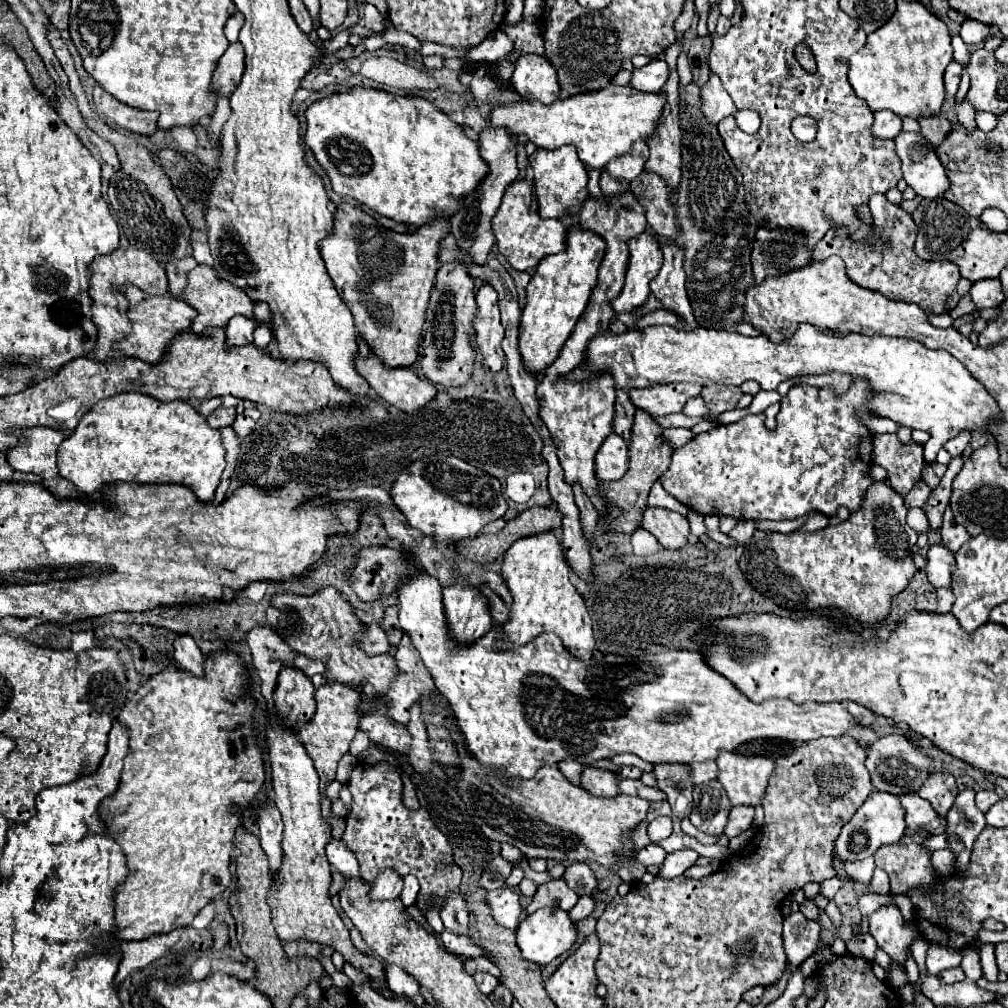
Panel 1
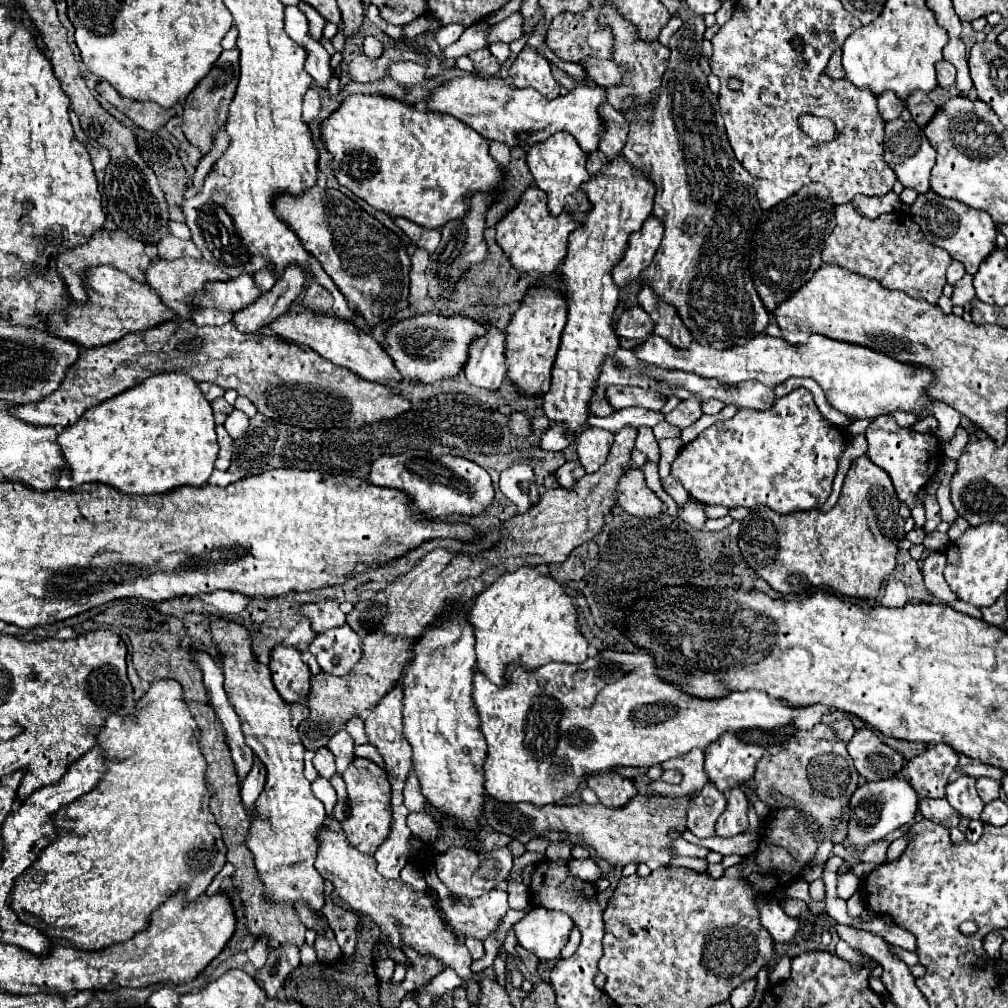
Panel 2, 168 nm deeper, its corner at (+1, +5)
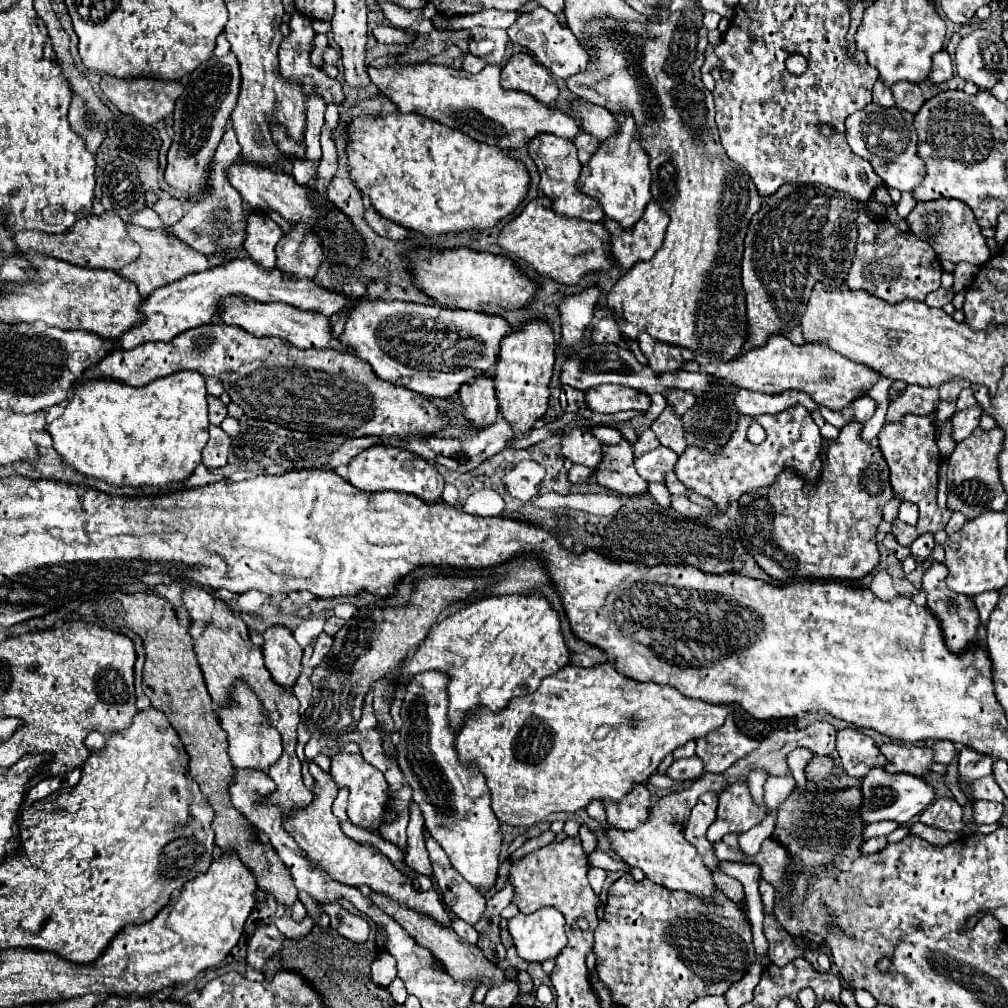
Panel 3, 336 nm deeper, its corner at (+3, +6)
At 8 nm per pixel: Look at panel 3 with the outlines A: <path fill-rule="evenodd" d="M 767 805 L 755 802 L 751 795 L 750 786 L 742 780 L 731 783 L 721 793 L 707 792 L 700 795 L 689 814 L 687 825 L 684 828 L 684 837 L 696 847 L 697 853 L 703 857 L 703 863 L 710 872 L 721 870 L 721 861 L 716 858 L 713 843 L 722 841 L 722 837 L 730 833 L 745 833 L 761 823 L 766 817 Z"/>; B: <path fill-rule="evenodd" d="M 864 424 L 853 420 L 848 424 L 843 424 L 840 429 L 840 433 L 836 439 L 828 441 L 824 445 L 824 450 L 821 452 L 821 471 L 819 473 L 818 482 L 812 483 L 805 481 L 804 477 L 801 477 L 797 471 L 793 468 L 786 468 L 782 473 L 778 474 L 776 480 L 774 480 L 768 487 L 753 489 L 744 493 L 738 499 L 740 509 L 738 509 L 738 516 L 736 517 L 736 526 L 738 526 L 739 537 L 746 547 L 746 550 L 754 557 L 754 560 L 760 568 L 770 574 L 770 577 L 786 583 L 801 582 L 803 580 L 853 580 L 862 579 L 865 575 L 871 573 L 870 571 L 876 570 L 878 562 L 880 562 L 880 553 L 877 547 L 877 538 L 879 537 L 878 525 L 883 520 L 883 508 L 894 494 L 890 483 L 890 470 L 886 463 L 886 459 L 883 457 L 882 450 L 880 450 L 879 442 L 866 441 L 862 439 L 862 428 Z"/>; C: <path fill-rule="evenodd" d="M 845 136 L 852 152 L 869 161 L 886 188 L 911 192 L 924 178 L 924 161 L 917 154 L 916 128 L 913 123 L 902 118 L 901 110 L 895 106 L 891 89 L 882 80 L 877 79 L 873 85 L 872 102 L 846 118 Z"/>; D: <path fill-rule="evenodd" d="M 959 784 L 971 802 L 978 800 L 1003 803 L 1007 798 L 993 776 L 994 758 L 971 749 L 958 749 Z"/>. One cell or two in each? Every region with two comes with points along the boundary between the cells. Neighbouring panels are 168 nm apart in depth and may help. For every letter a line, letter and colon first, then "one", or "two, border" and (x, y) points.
A: two, border (719, 794), (717, 796), (715, 818), (706, 832), (706, 837), (712, 844)
B: one
C: two, border (872, 102), (884, 108), (895, 106)
D: two, border (992, 775), (979, 776), (968, 784), (970, 798)

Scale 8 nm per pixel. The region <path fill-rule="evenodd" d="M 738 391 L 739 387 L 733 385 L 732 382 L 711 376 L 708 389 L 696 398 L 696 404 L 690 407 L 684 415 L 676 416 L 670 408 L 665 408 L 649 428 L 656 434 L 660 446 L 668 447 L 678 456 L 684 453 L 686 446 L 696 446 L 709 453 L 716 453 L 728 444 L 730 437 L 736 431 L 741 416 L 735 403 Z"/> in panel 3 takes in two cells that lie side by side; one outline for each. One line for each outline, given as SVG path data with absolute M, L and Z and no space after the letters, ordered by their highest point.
M711 376L708 389L700 397L697 397L696 404L681 416L685 445L696 446L699 449L705 449L709 453L716 453L728 444L730 437L736 431L741 416L735 403L736 392L738 391L739 387L733 385L732 382Z
M665 408L649 427L656 434L660 446L668 447L681 456L686 450L681 416L676 416L670 408Z

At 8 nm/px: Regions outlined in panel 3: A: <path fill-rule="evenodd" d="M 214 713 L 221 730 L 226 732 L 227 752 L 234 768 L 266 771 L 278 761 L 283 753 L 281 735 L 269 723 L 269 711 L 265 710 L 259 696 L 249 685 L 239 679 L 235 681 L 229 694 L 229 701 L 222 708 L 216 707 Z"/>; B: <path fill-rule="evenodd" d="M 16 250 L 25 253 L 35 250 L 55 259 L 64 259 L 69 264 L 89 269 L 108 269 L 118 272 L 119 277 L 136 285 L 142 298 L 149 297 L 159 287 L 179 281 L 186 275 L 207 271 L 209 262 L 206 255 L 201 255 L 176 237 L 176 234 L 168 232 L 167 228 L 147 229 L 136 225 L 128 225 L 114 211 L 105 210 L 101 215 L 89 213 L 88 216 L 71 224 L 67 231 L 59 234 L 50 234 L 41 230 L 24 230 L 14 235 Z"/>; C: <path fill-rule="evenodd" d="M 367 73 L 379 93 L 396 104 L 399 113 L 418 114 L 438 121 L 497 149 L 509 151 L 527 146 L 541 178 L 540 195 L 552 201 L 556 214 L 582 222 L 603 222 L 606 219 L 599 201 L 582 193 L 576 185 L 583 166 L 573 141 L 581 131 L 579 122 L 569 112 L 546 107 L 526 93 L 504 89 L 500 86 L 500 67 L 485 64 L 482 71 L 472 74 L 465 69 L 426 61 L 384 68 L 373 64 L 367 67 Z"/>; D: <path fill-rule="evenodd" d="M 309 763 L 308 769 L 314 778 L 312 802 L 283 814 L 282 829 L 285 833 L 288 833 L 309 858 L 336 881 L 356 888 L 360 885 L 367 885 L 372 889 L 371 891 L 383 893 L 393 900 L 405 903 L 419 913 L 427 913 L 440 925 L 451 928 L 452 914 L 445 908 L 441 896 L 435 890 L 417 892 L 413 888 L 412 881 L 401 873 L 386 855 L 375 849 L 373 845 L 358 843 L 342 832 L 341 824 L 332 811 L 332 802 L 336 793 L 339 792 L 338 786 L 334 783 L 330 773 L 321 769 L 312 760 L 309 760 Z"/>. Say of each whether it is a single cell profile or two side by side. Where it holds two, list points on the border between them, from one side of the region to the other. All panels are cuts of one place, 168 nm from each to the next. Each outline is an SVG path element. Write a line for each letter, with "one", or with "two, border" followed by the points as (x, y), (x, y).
A: one
B: two, border (128, 225), (128, 235), (139, 246), (139, 252), (133, 260), (116, 271)
C: two, border (572, 140), (540, 132), (527, 146)
D: one

